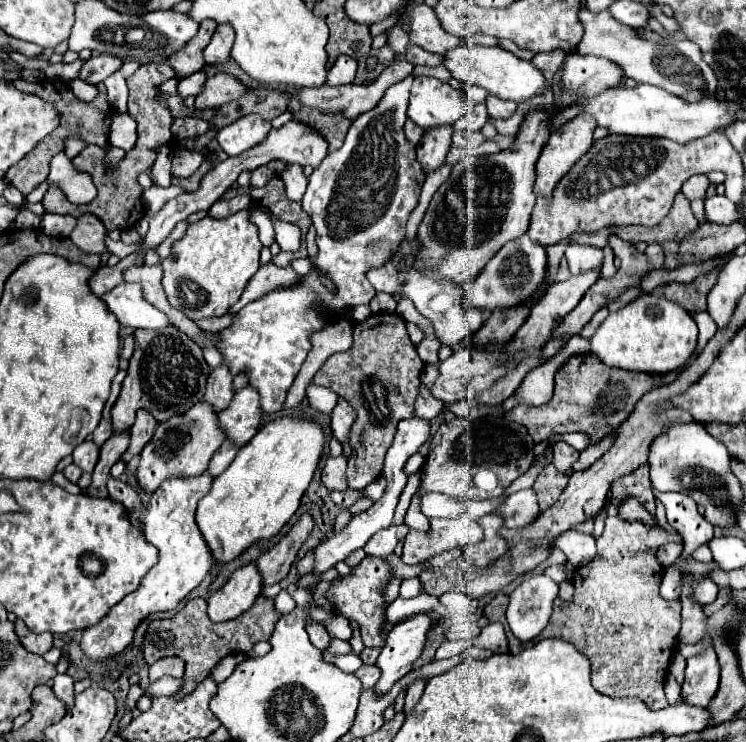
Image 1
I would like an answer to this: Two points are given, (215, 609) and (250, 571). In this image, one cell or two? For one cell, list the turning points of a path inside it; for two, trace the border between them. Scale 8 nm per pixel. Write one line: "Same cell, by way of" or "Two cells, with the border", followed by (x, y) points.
Same cell, by way of (236, 594)

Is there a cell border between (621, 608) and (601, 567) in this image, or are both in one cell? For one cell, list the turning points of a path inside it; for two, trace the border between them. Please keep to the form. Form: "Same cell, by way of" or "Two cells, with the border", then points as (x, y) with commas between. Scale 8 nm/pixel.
Same cell, by way of (611, 587)

